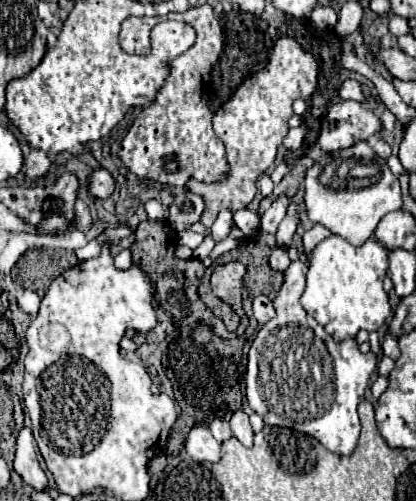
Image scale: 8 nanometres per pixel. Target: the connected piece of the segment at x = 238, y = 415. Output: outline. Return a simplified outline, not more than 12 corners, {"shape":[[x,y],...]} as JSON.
{"shape":[[243,410],[233,412],[231,430],[243,446],[253,444],[249,416]]}

